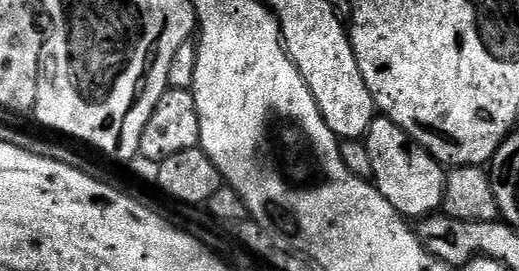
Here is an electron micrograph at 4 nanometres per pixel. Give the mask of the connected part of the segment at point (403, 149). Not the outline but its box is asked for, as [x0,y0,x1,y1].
[363,117,446,221]

